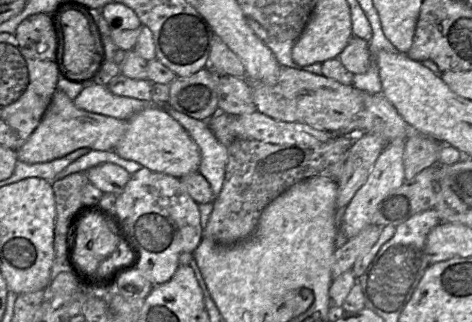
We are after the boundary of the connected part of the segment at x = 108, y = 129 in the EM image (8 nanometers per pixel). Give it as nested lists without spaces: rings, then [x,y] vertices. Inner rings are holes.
[[[57,88],[39,125],[17,150],[17,158],[28,164],[36,164],[62,158],[79,148],[114,150],[127,128],[128,120],[80,109],[65,92]]]

